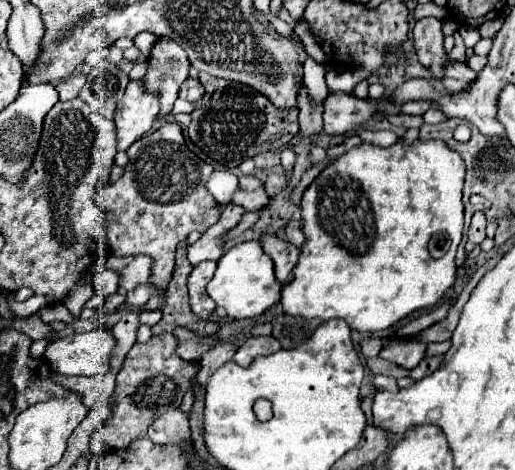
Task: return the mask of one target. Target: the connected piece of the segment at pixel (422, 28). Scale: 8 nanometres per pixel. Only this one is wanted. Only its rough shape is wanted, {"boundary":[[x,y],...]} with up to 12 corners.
{"boundary":[[424,17],[414,25],[414,49],[422,65],[442,79],[446,51],[442,21]]}

